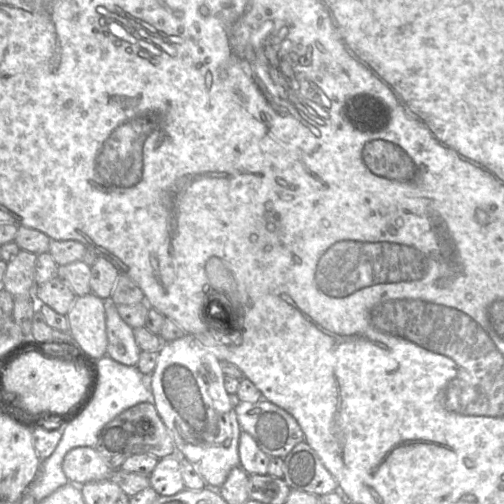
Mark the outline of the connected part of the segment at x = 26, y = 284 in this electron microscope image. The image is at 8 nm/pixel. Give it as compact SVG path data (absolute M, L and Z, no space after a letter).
M20 250L20 252L7 263L7 269L1 287L16 296L33 296L35 284L35 253Z

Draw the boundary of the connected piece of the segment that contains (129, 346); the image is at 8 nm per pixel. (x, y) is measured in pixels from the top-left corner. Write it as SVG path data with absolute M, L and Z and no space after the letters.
M105 301L107 351L106 355L113 360L127 365L135 366L140 355L133 329L119 316L117 306L111 301Z

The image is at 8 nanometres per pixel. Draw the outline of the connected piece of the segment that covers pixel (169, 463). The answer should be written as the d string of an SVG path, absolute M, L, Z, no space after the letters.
M177 450L170 456L159 459L156 467L149 475L150 486L160 496L170 496L186 489L180 471L180 460L185 458Z

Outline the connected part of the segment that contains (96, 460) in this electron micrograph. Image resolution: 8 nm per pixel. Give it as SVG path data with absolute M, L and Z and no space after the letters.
M75 447L64 457L62 469L71 483L85 484L110 479L112 470L94 447Z

